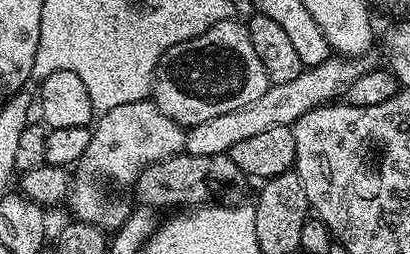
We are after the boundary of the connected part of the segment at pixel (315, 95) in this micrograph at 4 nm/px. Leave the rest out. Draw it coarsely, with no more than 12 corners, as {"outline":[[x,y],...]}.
{"outline":[[333,55],[238,110],[191,125],[190,154],[291,126],[323,108],[370,64]]}

